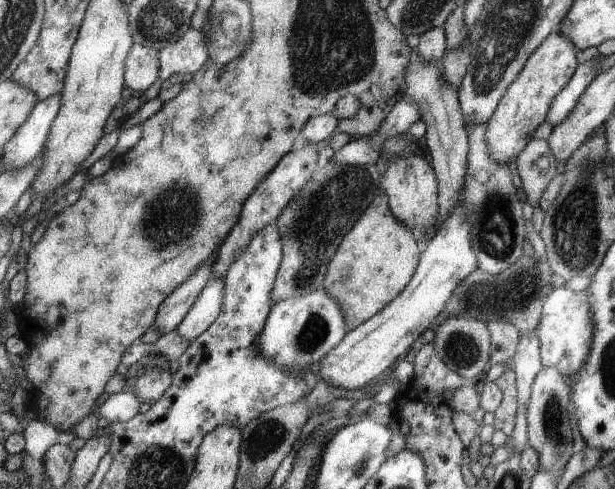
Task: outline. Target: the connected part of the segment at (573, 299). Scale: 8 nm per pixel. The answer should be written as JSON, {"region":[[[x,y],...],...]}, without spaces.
{"region":[[[564,285],[552,291],[543,306],[543,318],[539,326],[536,326],[535,334],[541,344],[542,366],[559,368],[568,378],[576,376],[585,365],[594,338],[594,322],[590,318],[588,291],[577,292]]]}

